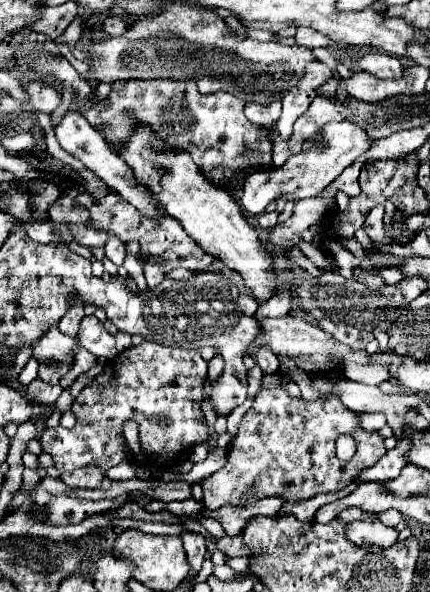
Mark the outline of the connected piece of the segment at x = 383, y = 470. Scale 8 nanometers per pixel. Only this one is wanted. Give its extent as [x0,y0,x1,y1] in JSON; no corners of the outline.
[352,440,412,484]

